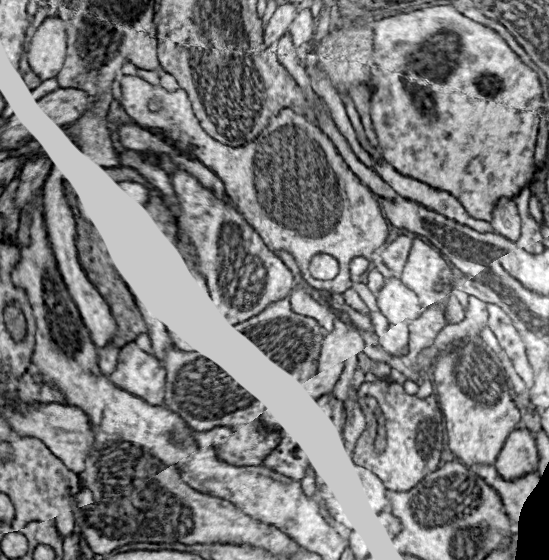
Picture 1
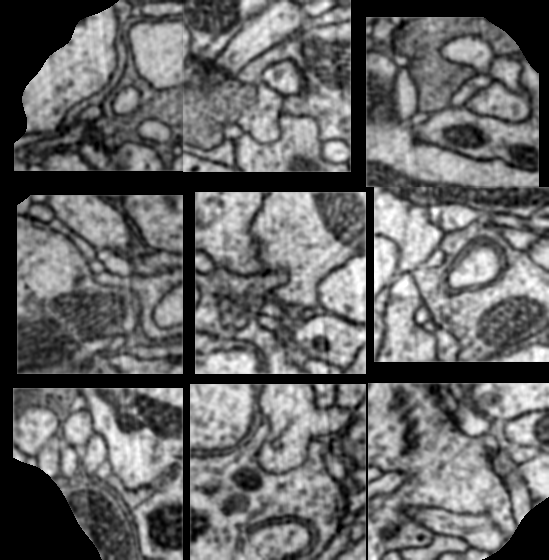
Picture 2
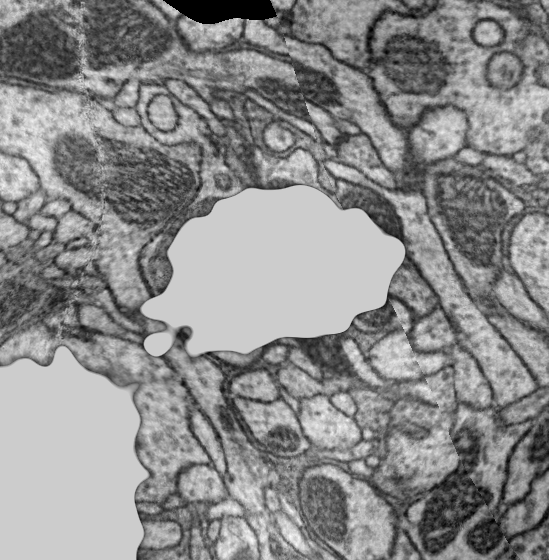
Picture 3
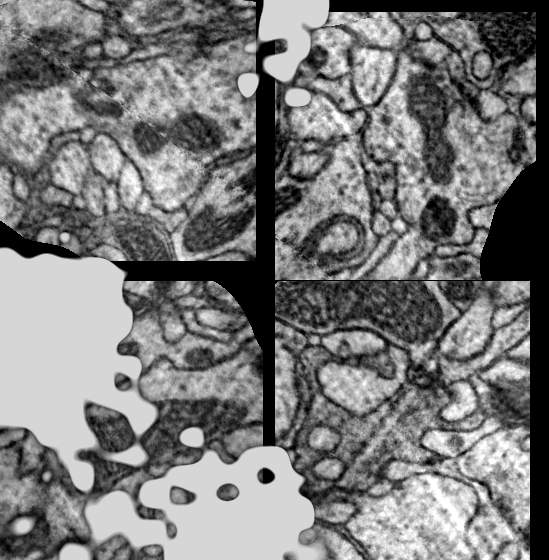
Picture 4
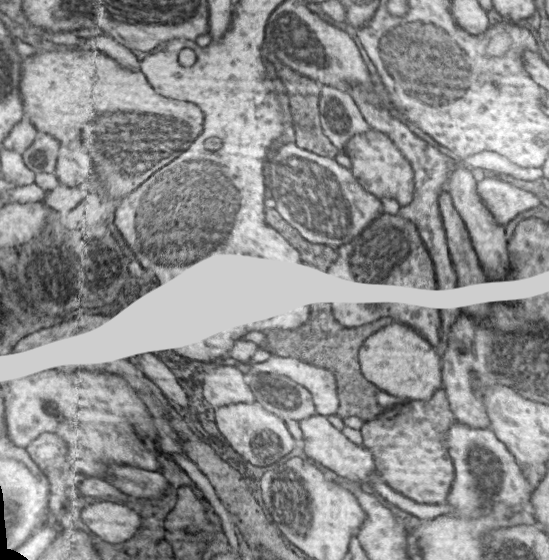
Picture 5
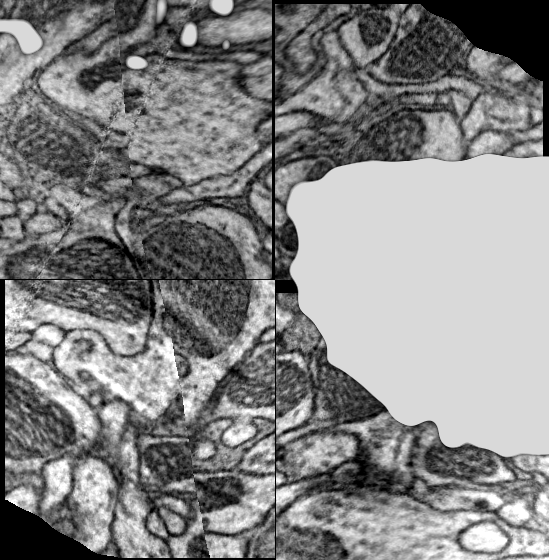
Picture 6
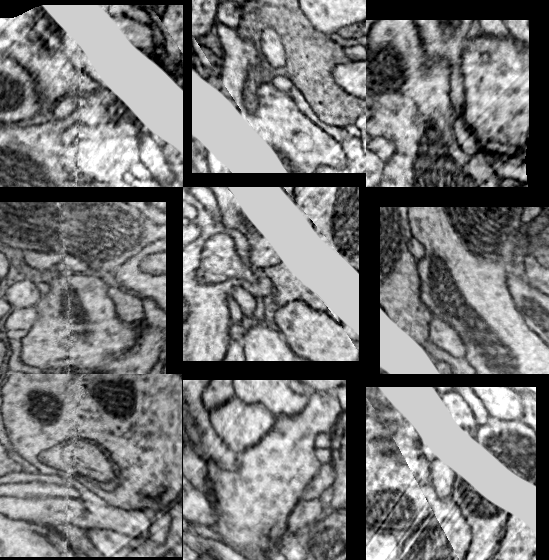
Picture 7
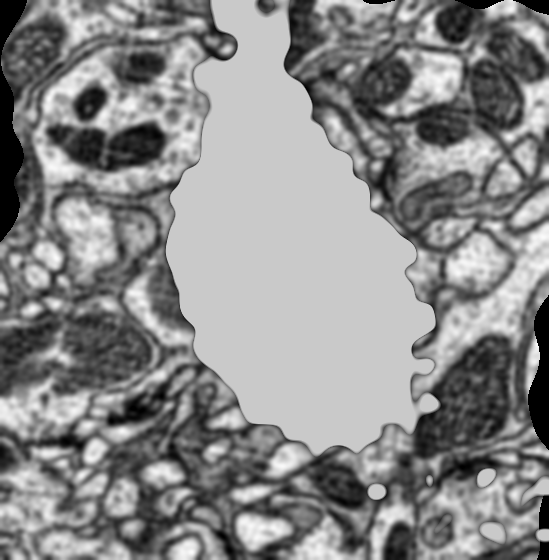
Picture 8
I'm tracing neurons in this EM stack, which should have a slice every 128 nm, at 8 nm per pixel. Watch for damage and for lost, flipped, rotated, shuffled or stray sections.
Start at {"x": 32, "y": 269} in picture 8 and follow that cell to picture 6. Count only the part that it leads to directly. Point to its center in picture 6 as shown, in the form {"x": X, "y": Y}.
{"x": 42, "y": 222}

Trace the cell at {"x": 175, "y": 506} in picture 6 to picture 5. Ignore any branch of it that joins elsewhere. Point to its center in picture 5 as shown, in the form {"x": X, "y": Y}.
{"x": 335, "y": 9}

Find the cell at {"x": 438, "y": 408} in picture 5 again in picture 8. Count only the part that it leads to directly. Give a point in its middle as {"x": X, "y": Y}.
{"x": 466, "y": 147}

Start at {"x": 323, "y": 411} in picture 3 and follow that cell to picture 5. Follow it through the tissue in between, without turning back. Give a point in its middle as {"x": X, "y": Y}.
{"x": 323, "y": 444}

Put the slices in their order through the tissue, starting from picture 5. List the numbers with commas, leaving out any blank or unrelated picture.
5, 6, 3, 1, 8, 7, 2, 4

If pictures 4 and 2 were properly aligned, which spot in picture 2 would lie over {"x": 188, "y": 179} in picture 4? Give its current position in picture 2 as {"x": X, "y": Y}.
{"x": 157, "y": 466}

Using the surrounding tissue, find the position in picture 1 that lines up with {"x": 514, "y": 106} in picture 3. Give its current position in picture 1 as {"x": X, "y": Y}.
{"x": 35, "y": 492}

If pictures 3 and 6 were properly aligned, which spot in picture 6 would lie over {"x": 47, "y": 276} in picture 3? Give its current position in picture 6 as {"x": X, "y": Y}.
{"x": 56, "y": 171}

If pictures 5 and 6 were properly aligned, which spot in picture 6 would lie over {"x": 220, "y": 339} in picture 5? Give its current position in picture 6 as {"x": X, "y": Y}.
{"x": 241, "y": 248}

